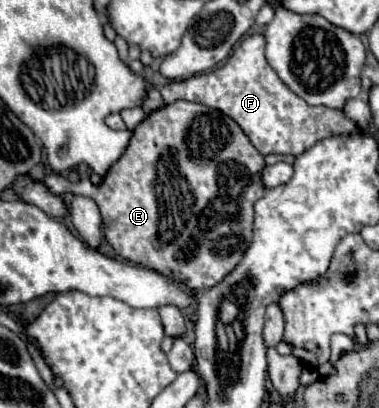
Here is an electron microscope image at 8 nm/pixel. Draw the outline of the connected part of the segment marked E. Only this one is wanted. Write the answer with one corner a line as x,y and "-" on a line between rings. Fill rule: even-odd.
176,100
154,110
136,126
132,144
128,144
122,158
108,170
100,186
90,184
88,178
74,184
62,174
48,174
42,182
60,196
70,192
94,198
102,214
104,236
122,258
166,274
192,290
208,290
236,268
252,244
254,202
264,196
260,176
264,166
264,156
230,116
198,102
-
184,178
194,194
184,194

